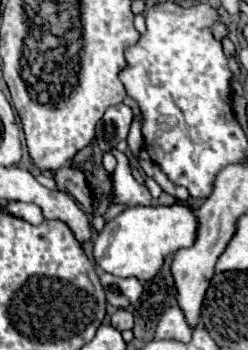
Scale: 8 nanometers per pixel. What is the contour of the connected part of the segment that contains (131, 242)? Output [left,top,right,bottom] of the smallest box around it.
[94,204,198,282]

